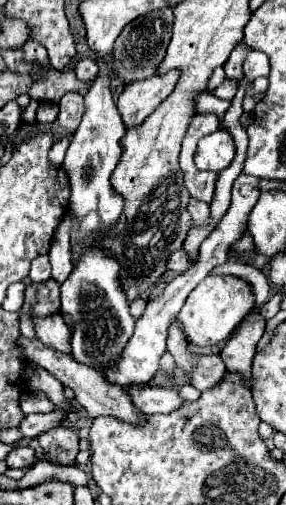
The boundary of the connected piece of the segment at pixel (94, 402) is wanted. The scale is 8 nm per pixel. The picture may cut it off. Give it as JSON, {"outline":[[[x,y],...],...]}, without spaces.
{"outline":[[[19,336],[17,344],[23,348],[25,356],[31,360],[31,362],[37,362],[41,368],[45,368],[47,372],[51,372],[59,382],[63,382],[65,386],[69,386],[73,392],[75,392],[75,400],[87,410],[89,416],[97,418],[97,416],[115,416],[119,420],[125,420],[129,424],[137,424],[137,426],[143,426],[147,422],[145,414],[139,412],[131,398],[123,392],[121,386],[115,386],[115,384],[105,384],[105,380],[101,380],[101,374],[95,370],[95,368],[89,368],[81,362],[77,362],[71,354],[65,354],[65,352],[55,352],[53,348],[45,346],[41,340],[37,338],[25,338],[25,336]]]}

